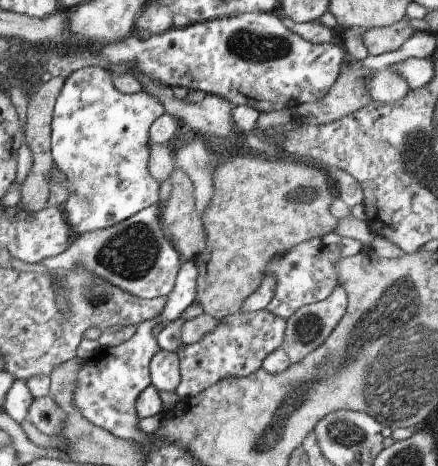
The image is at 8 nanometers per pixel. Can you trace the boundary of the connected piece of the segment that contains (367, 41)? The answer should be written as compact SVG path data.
M405 16L399 22L385 27L371 27L361 34L361 40L370 55L385 54L403 46L416 30Z

